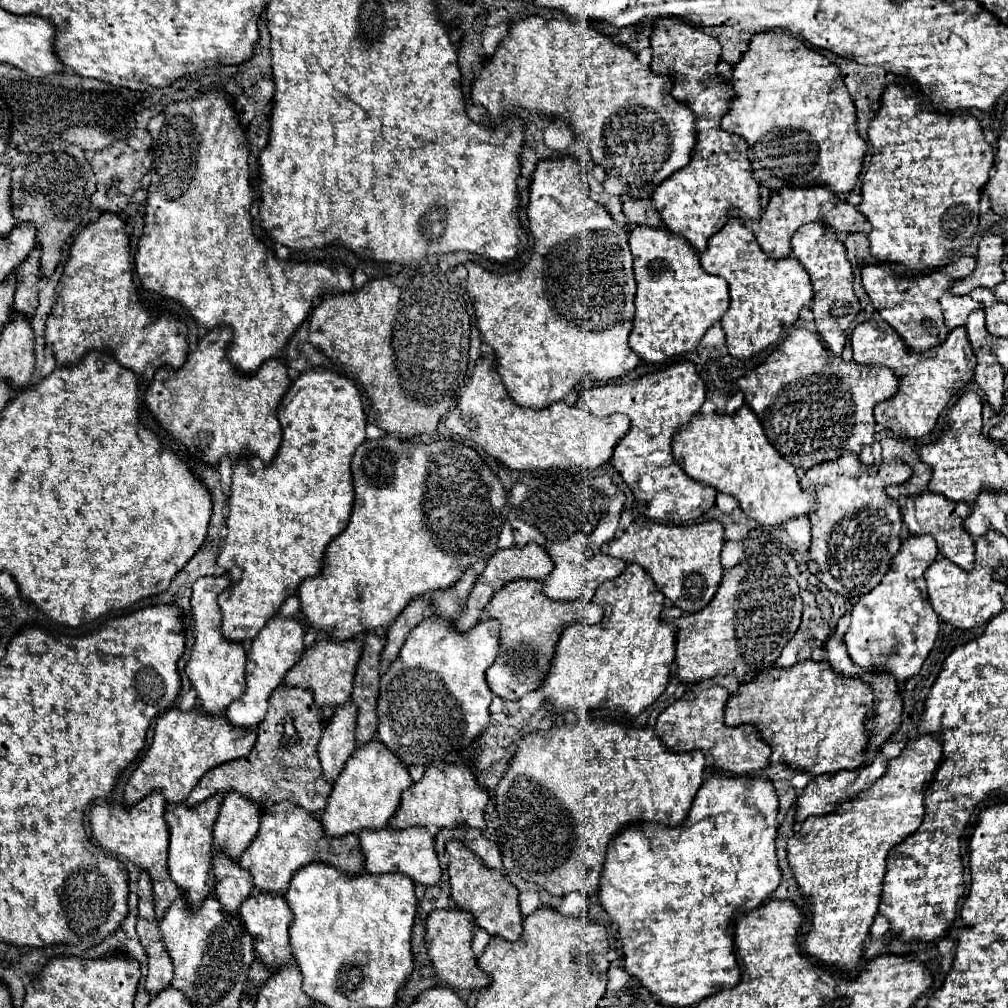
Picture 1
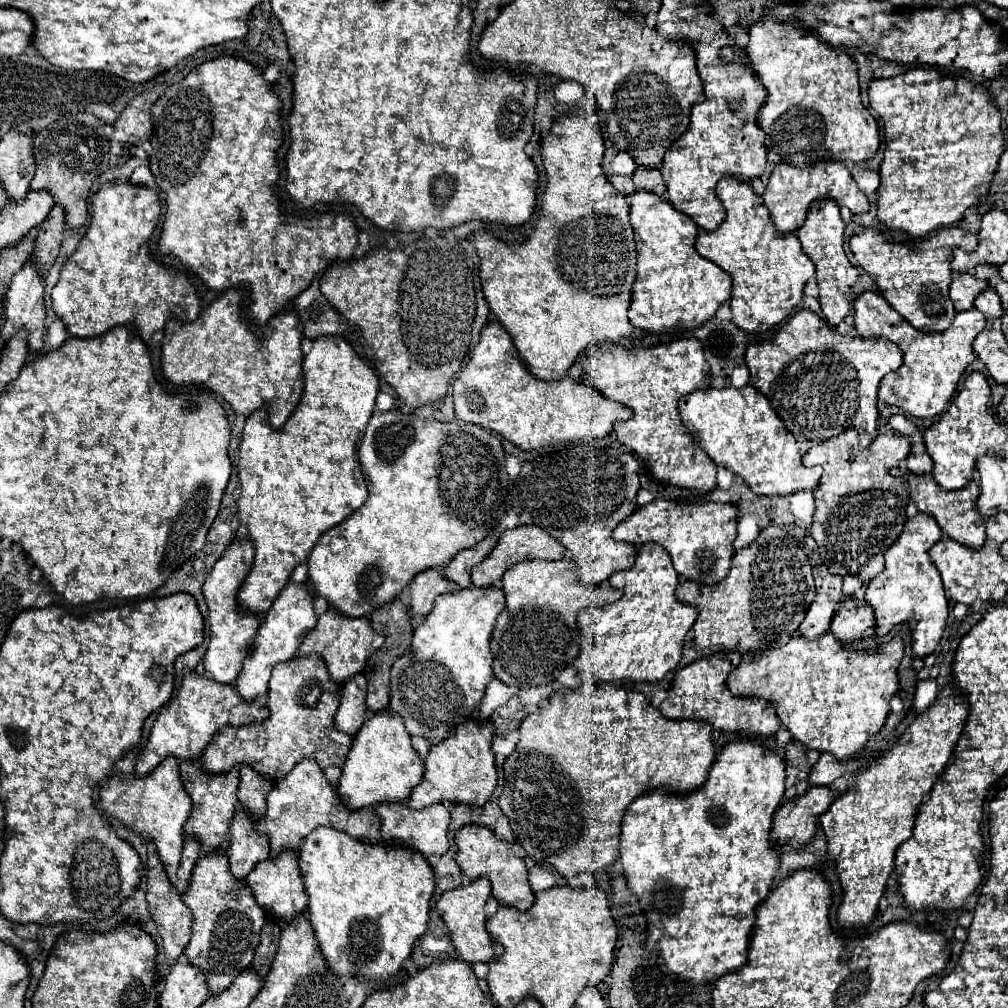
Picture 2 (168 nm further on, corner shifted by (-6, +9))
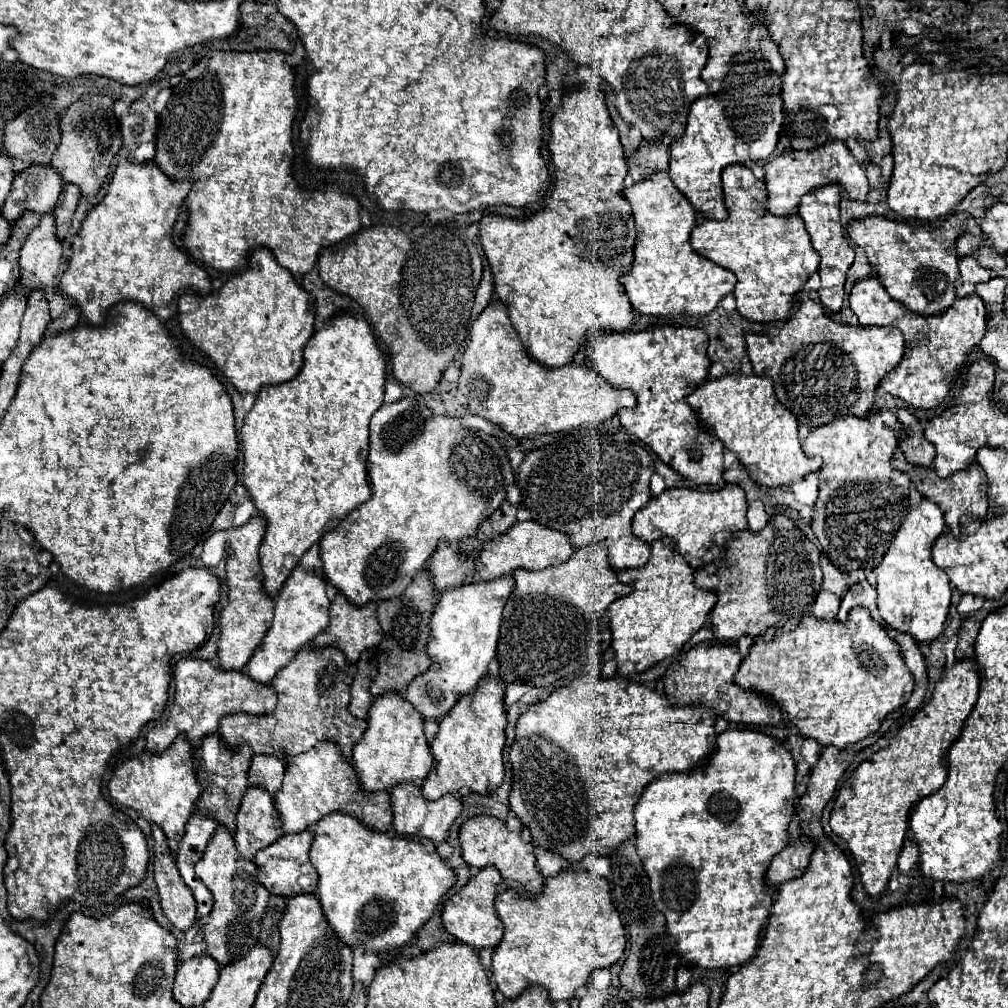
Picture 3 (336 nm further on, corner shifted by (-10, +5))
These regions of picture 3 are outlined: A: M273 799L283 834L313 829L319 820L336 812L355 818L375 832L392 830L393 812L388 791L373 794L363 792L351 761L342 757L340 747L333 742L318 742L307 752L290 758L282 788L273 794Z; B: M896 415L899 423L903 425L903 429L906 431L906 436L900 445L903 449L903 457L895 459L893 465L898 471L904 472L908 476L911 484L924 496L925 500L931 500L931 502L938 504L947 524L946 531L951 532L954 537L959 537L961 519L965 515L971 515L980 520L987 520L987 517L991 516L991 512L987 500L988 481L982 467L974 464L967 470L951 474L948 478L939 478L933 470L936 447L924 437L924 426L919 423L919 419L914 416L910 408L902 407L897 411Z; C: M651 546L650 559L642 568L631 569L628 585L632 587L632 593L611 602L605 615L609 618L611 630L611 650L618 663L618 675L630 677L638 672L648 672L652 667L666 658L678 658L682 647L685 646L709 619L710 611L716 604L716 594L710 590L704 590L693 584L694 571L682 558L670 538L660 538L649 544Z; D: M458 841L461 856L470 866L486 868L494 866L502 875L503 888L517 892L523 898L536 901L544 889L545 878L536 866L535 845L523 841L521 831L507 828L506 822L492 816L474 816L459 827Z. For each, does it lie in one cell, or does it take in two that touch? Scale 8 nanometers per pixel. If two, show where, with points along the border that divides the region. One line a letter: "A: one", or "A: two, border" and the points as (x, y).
A: one
B: two, border (902, 458), (914, 465), (932, 467)
C: one
D: one

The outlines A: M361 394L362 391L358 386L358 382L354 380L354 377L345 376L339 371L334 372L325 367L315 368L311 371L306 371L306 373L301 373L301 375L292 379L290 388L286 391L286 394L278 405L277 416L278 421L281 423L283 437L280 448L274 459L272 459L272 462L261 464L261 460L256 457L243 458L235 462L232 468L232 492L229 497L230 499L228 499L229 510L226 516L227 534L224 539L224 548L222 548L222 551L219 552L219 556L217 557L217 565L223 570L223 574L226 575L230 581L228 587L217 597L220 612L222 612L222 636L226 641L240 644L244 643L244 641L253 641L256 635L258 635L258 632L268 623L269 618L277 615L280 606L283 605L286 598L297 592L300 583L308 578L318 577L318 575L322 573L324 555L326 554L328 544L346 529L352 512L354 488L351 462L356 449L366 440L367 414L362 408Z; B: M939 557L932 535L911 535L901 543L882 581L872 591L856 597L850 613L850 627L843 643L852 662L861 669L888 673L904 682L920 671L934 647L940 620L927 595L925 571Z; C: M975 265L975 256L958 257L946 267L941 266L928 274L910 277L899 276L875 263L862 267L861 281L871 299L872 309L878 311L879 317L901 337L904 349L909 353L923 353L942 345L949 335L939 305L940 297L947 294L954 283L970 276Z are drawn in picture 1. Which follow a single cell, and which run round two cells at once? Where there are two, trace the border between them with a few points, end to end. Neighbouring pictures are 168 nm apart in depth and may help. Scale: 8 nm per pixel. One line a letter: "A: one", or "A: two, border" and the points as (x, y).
A: one
B: one
C: one

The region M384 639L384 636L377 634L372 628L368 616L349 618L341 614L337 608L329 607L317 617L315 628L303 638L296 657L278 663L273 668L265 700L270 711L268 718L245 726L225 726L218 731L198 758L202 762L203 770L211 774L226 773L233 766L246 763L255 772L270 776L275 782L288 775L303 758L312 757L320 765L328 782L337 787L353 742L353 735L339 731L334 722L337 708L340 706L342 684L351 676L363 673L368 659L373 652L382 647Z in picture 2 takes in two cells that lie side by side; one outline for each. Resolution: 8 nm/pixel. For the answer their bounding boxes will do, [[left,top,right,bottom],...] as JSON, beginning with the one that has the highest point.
[[299,607,384,684],[198,654,353,787]]

